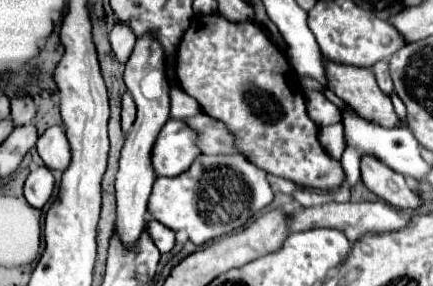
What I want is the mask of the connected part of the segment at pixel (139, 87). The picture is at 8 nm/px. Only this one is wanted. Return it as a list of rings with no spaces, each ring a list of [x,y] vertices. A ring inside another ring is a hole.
[[[144,35],[142,39],[136,41],[134,53],[132,53],[130,61],[126,63],[124,83],[134,97],[138,113],[136,113],[136,121],[134,121],[130,133],[126,135],[122,155],[120,155],[120,169],[116,173],[114,233],[120,237],[122,247],[130,251],[136,245],[136,239],[142,235],[142,231],[150,219],[146,205],[148,205],[152,183],[156,179],[156,175],[152,171],[152,163],[150,163],[150,151],[152,151],[152,143],[156,141],[156,135],[160,133],[160,129],[164,127],[164,123],[170,117],[170,93],[168,93],[170,89],[168,89],[168,81],[166,81],[166,73],[164,73],[164,51],[154,37]]]

